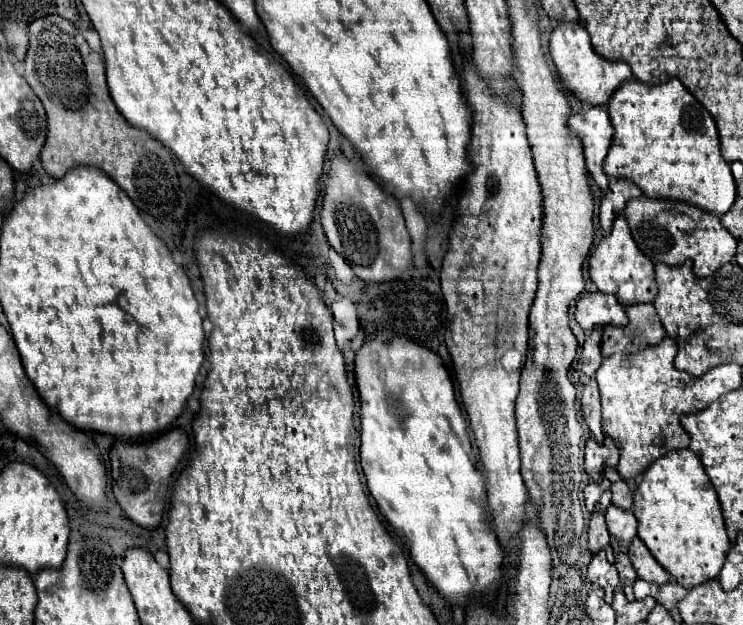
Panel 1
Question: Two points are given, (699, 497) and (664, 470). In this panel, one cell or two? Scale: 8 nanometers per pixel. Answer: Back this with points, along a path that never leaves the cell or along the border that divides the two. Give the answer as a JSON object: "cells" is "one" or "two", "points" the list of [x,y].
{"cells":"one","points":[[682,486]]}

